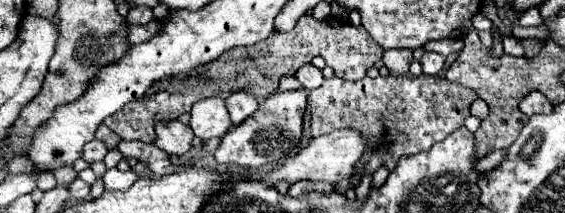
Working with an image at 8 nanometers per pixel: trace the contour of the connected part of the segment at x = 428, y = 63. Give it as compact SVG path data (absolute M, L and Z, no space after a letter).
M424 52L422 60L420 60L422 70L424 70L424 74L428 74L428 76L440 74L440 72L444 70L444 62L446 62L446 58L440 56L440 54L436 54L436 52Z

